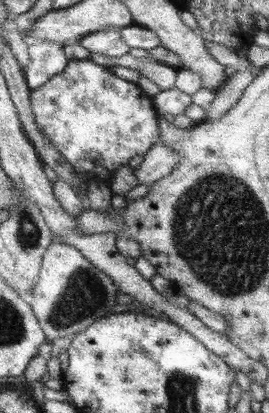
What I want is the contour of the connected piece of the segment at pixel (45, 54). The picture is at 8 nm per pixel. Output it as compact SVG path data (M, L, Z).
M53 42L29 43L30 62L23 72L31 90L42 87L54 75L62 73L68 63L63 51L65 45Z

